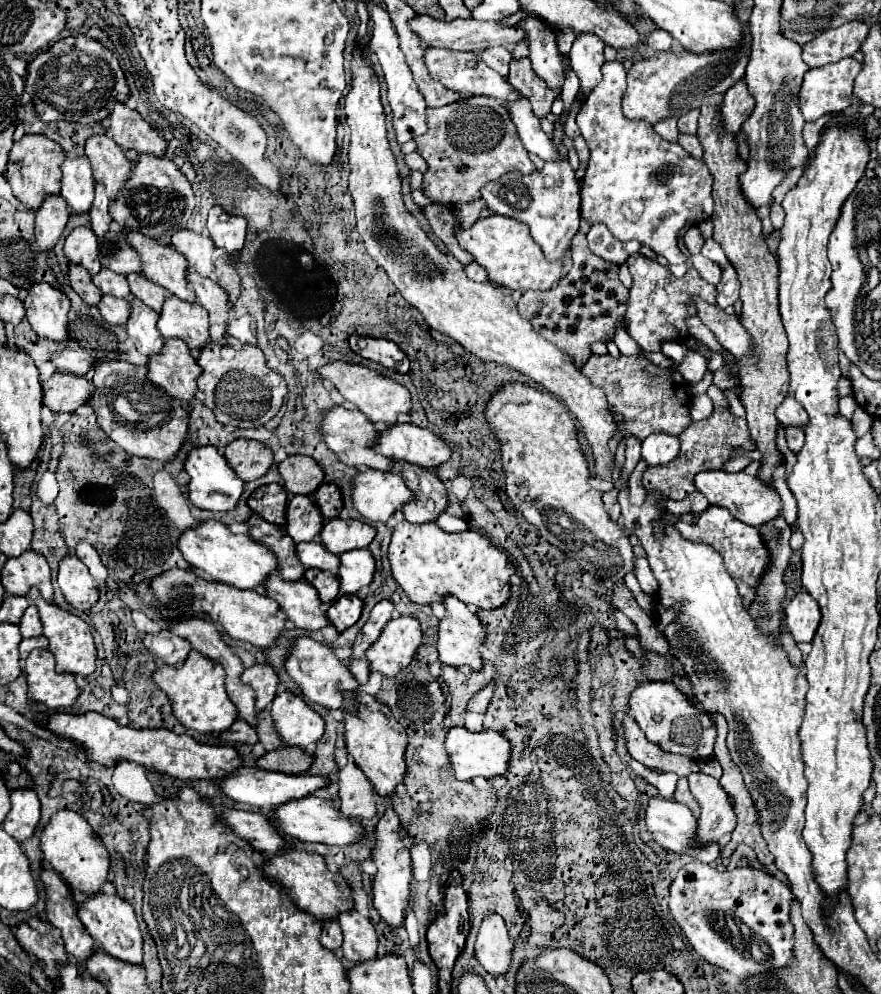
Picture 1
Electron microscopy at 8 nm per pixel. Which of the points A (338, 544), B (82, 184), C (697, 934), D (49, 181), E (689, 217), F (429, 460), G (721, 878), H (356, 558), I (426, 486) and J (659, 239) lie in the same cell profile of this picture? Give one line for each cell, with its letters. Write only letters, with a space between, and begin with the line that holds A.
A
B
C G
D
E J
F
H
I

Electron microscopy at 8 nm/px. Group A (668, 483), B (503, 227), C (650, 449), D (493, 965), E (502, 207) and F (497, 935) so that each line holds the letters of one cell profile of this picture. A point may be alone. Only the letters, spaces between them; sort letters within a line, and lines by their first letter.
A
B
C
D F
E

